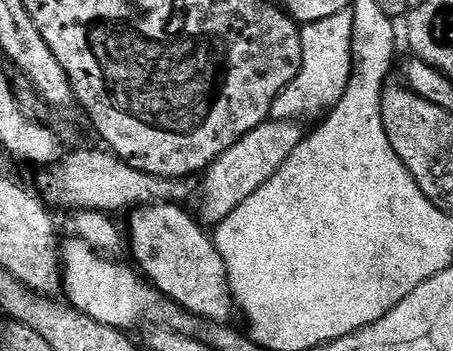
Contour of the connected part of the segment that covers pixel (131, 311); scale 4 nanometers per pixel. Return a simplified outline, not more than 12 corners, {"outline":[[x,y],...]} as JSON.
{"outline":[[77,237],[61,246],[61,290],[124,332],[154,316],[158,290]]}

